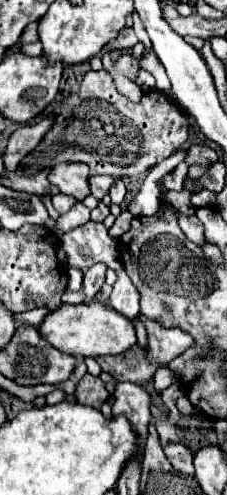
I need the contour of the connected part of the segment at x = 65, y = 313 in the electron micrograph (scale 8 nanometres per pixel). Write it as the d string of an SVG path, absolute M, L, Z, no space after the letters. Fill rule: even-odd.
M92 299L90 303L86 301L78 305L62 305L60 309L52 311L38 329L40 335L46 337L46 341L52 343L58 351L74 357L120 355L132 345L136 345L136 331L132 321L126 319L116 309L112 309L110 305L104 305L96 299Z

